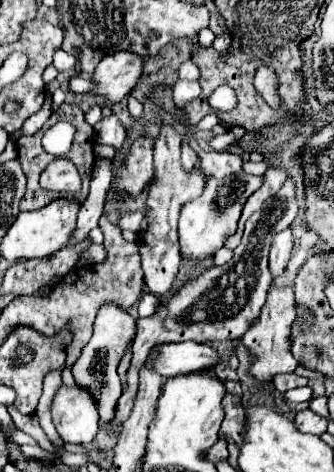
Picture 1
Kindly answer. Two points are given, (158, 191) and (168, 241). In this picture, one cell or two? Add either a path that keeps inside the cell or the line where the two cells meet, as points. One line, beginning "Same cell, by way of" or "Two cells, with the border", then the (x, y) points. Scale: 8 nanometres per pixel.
Same cell, by way of (165, 238)

